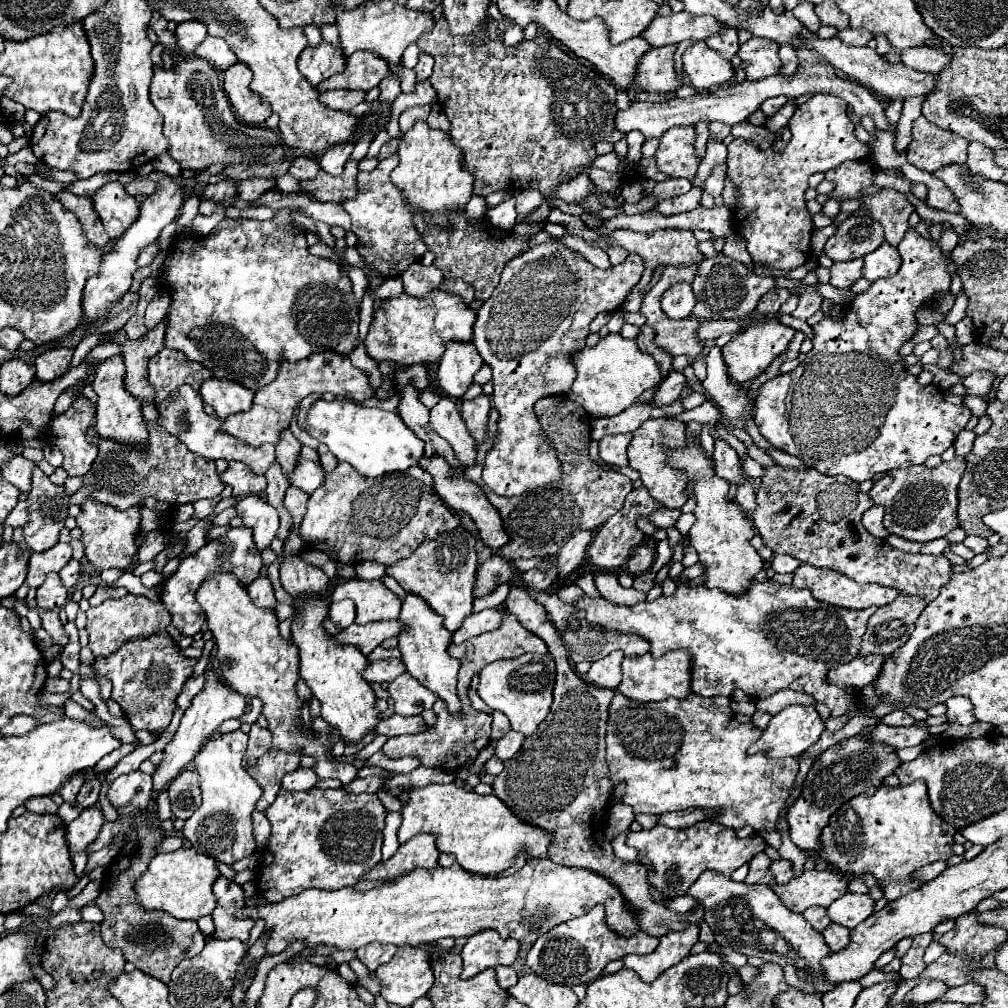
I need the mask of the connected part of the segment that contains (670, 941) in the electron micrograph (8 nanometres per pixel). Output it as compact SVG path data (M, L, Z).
M690 924L686 930L668 932L660 938L658 948L646 956L624 956L624 966L638 972L644 982L656 980L664 970L678 964L684 956L690 954L692 946L698 942L700 928Z

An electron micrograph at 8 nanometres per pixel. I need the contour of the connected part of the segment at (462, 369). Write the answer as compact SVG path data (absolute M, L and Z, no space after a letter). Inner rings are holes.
M456 340L448 344L438 364L438 384L450 398L460 398L472 384L472 376L480 370L482 358L474 344Z

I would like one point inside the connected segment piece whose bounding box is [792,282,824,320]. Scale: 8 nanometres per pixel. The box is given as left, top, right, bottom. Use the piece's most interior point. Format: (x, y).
(810, 301)

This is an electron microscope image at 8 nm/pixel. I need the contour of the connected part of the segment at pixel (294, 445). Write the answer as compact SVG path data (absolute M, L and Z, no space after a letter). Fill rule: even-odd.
M286 428L284 432L280 432L280 442L276 444L276 456L278 456L278 464L282 466L282 470L286 474L290 474L296 468L296 460L298 460L300 446L302 444L290 432L290 428Z

